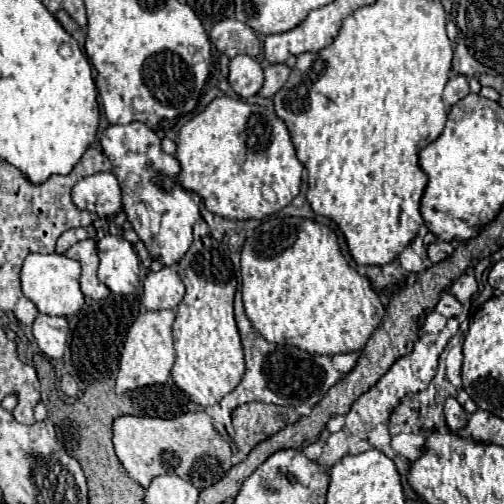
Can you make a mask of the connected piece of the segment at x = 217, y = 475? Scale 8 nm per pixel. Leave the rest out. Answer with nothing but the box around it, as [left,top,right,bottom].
[113,410,233,490]

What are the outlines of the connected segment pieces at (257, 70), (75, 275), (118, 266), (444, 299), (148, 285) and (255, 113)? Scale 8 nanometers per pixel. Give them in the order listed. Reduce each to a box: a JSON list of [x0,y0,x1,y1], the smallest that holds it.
[[229,56,263,98],[21,254,85,316],[97,234,139,294],[435,292,461,318],[143,266,185,310],[175,96,303,220]]

